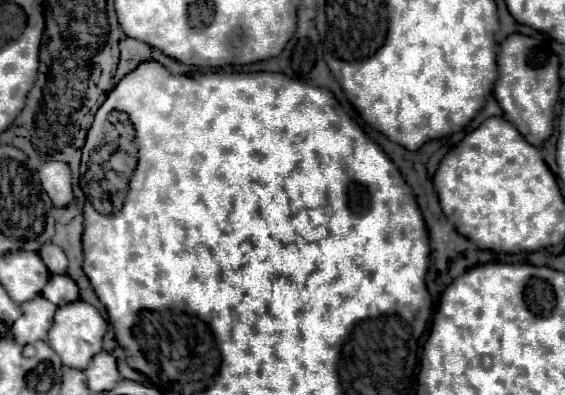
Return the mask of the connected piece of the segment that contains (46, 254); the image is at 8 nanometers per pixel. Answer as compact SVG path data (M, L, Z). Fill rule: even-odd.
M48 243L48 245L44 245L44 249L40 249L38 253L40 253L40 257L42 257L42 261L44 261L44 265L48 267L50 273L66 273L68 259L66 259L64 251L62 251L58 245Z

